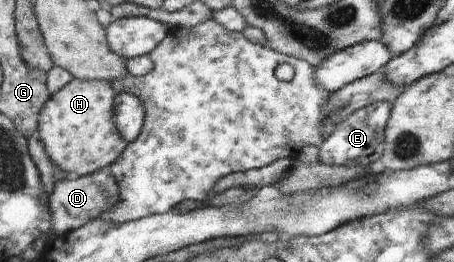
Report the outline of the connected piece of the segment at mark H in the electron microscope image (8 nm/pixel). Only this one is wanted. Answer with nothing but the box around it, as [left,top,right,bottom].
[37,78,127,176]

